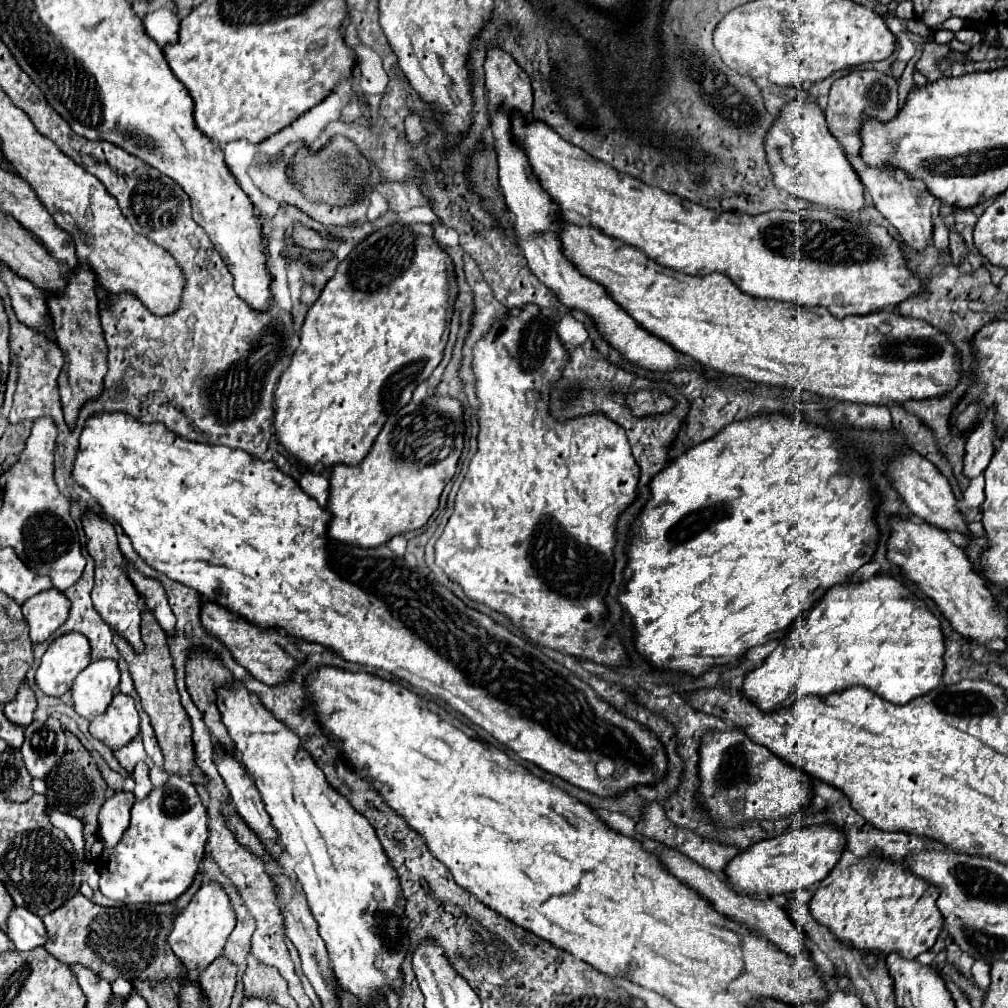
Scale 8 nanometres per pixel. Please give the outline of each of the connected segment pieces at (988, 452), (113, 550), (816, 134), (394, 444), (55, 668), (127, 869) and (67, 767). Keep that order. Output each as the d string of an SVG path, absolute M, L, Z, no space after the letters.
M990 408L980 424L970 432L964 456L964 474L972 480L982 470L986 470L992 454L996 450L996 426L994 426L994 410Z
M94 512L82 514L82 526L88 538L86 540L88 554L94 558L94 588L92 588L94 608L114 632L124 636L132 644L132 648L140 652L140 648L144 646L140 638L140 596L134 584L130 582L128 574L124 572L124 556L118 548L116 530L108 520L100 518Z
M788 102L768 132L766 156L774 174L774 184L792 196L826 210L860 212L864 208L866 200L860 178L848 164L840 142L828 132L820 106Z
M430 396L420 404L410 402L392 414L360 464L334 466L328 500L328 510L332 512L330 536L346 544L372 548L386 544L396 534L420 530L438 508L444 486L456 474L456 466L464 448L464 432L464 408L462 402L452 396Z
M84 634L58 636L44 652L36 670L36 684L46 696L62 696L72 688L74 678L88 666L90 648Z
M170 774L166 784L132 806L132 820L114 848L104 848L98 860L100 892L124 904L172 902L194 880L208 838L206 808L186 776Z
M64 730L64 734L66 734L66 752L64 752L64 758L44 778L44 782L48 786L48 790L46 790L46 798L48 798L46 814L50 812L52 806L56 806L58 810L64 810L64 812L76 816L78 820L82 820L82 824L84 824L84 840L86 840L84 862L90 862L90 858L92 858L90 856L90 846L98 840L98 834L96 834L98 820L96 820L96 816L98 816L100 806L106 800L108 786L106 786L104 778L102 778L102 774L100 774L100 770L98 770L98 766L96 766L96 762L92 758L92 754L80 744L80 740L74 734L70 734L66 730Z

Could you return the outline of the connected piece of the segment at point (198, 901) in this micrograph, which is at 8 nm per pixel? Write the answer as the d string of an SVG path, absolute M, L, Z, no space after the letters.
M208 880L200 886L190 904L174 916L168 944L188 970L202 970L222 954L228 934L234 930L234 926L236 926L236 914L228 894L218 882Z

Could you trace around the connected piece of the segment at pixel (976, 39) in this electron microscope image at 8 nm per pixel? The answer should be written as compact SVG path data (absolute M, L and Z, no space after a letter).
M962 28L962 30L956 32L956 40L978 46L978 44L982 44L982 34L978 30L974 30L974 28Z

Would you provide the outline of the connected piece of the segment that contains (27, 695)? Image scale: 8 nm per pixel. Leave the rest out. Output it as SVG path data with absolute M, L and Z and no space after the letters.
M26 682L18 688L16 698L4 706L4 714L8 716L8 720L20 726L28 726L32 722L34 710L36 710L36 698Z

